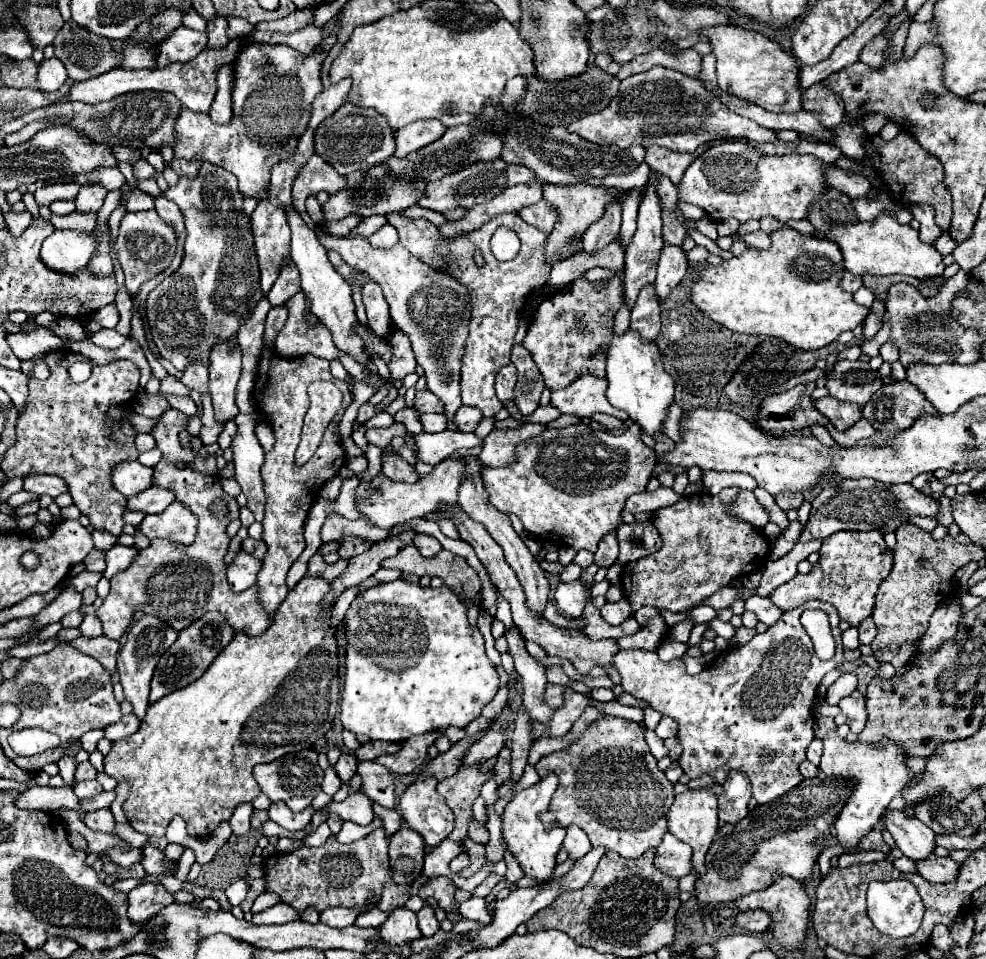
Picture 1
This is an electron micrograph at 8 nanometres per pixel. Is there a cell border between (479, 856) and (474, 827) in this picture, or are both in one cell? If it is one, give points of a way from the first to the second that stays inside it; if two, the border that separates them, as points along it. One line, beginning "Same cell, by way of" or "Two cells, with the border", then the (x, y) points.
Two cells, with the border (468, 836), (474, 842), (485, 845)

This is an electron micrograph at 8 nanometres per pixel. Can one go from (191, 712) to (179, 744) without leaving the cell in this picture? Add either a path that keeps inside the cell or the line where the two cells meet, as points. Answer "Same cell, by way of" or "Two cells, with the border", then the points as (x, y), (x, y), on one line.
Same cell, by way of (189, 728)

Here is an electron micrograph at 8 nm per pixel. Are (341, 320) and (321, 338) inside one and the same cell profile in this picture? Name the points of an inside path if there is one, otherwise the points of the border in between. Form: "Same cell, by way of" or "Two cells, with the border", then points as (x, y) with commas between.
Two cells, with the border (321, 323), (332, 333), (334, 345), (340, 351), (353, 357), (368, 373), (377, 373)

